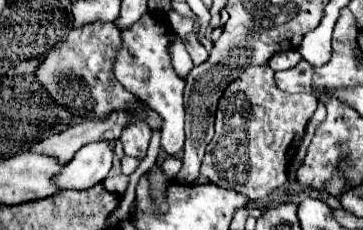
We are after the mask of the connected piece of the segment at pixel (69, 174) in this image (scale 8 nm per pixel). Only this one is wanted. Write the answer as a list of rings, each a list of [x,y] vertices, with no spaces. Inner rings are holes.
[[[89,142],[55,178],[57,186],[63,190],[85,190],[103,182],[111,170],[113,150],[109,142]]]

